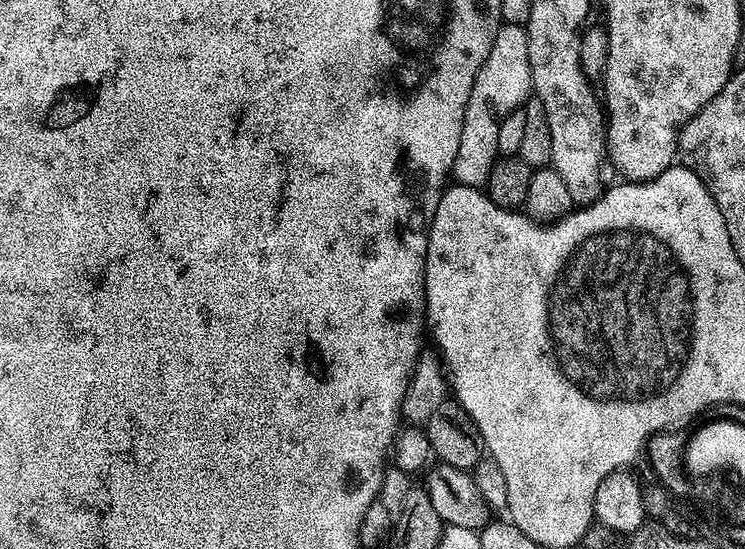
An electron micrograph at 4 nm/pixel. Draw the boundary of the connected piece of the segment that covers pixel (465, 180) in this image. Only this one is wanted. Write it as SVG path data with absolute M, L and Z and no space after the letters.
M501 23L498 34L490 46L490 54L486 54L486 62L482 62L482 66L474 78L474 86L470 90L470 102L466 102L462 142L458 146L458 158L454 158L454 166L452 167L455 183L478 189L483 189L487 185L490 170L501 155L498 150L498 126L504 121L506 114L513 112L515 108L523 108L532 95L528 29L518 24Z

